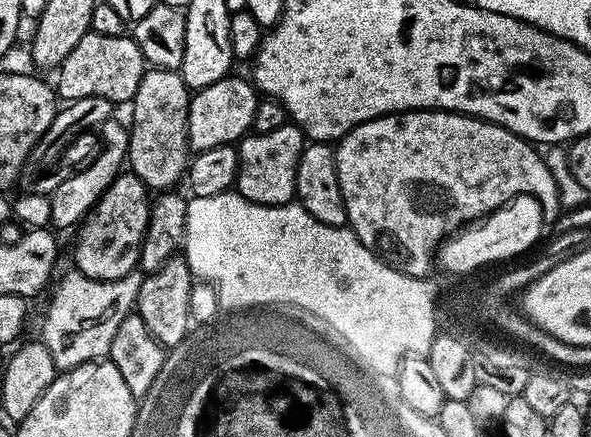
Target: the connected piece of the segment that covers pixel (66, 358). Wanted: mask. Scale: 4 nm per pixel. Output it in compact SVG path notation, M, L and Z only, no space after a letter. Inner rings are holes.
M69 271L54 291L46 318L42 321L40 339L52 351L52 359L59 371L105 358L112 347L116 327L135 308L143 274L135 271L115 281L88 279L77 271Z

